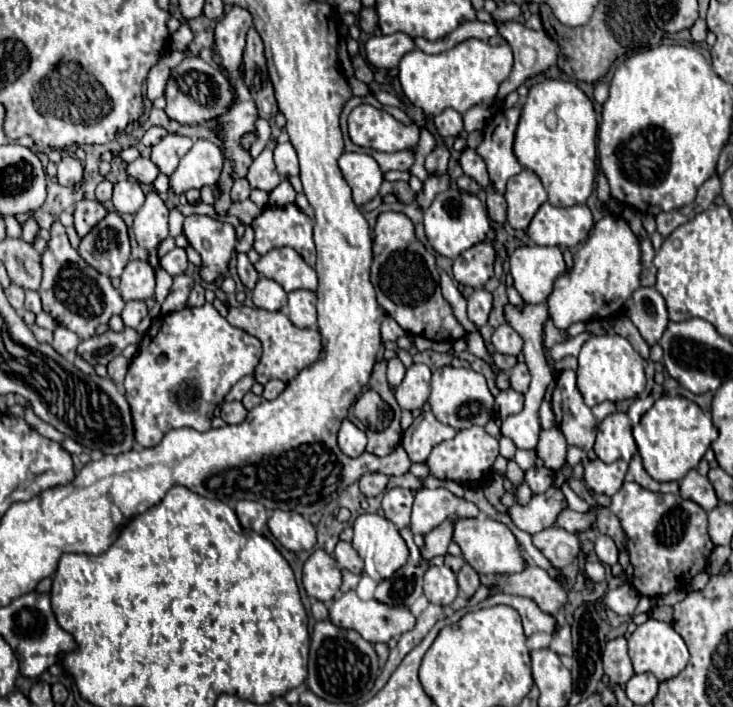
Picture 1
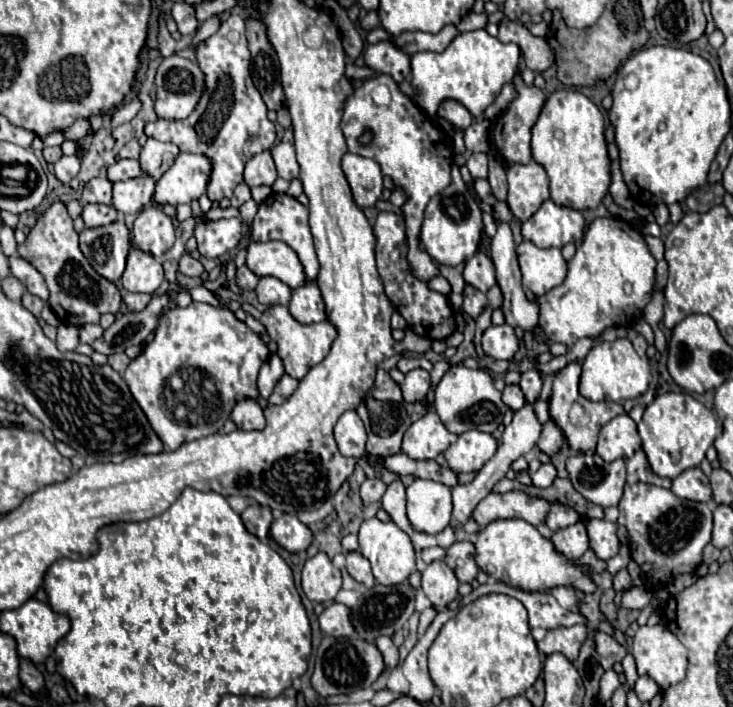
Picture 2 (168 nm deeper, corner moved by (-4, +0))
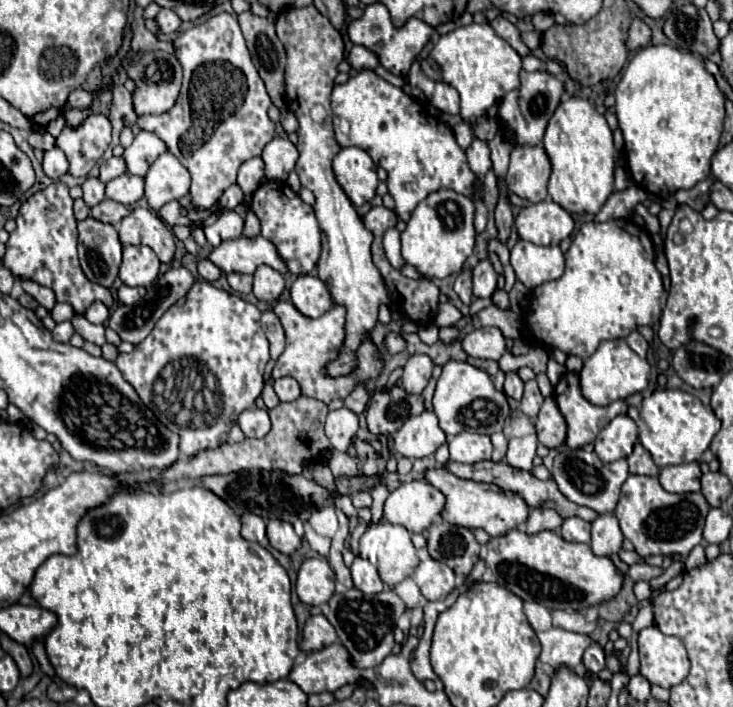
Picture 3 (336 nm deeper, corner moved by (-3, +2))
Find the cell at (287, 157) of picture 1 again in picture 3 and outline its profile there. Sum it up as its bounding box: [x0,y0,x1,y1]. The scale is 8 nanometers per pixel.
[261,138,299,180]

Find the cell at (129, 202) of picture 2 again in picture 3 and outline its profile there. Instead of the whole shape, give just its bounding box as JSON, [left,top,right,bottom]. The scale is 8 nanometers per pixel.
[105,174,145,206]

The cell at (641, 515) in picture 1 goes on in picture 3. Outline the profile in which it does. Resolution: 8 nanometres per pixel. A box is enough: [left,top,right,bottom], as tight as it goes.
[615,476,709,556]

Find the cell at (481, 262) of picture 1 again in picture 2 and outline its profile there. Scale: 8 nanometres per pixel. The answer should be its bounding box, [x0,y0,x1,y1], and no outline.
[464,250,496,292]

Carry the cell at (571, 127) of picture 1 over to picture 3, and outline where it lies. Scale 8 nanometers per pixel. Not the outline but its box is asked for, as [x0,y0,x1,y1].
[543,98,615,214]

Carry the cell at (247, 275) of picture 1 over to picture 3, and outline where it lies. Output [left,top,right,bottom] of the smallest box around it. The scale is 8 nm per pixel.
[227,274,253,294]

